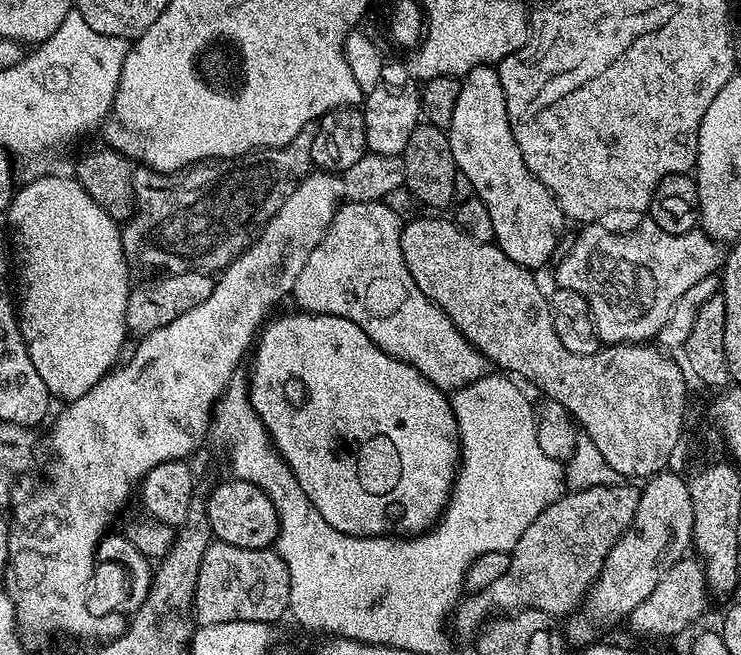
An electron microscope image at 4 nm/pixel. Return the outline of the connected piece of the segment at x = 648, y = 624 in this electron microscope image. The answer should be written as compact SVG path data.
M685 558L678 561L670 570L660 575L658 586L646 602L634 606L634 610L626 617L629 624L640 636L676 636L691 626L704 612L710 601L708 583L704 580L704 566L696 558Z

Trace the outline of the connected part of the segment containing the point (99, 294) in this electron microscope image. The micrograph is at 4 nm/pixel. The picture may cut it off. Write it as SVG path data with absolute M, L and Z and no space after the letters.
M71 175L68 176L40 176L37 180L32 180L29 184L24 184L15 189L12 197L12 203L8 205L6 209L6 215L8 215L8 224L13 228L12 240L10 239L10 248L14 253L14 272L20 275L20 300L18 296L18 319L20 322L20 333L22 338L26 342L26 350L30 354L30 362L34 362L34 370L38 370L38 374L42 377L42 382L46 382L46 390L49 397L60 399L60 402L71 402L82 398L82 394L89 392L93 386L101 380L104 376L108 375L112 371L114 365L121 359L120 351L124 348L124 336L129 335L128 323L126 322L126 302L128 301L128 293L130 291L130 283L128 284L128 272L130 273L130 265L128 257L126 255L126 240L122 235L122 228L117 221L110 218L110 214L106 214L106 210L102 210L102 206L98 206L98 202L94 202L94 198L90 198L90 194L86 194L86 190L82 190L82 186Z

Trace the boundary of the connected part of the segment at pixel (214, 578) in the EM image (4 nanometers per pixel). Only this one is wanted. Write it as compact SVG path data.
M213 542L202 558L196 583L194 620L197 625L222 622L262 622L275 625L289 611L290 570L272 548L246 550Z

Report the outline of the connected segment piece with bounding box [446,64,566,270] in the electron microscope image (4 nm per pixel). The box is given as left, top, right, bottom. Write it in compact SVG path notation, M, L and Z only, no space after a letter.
M483 64L464 75L458 106L454 106L454 118L450 118L446 131L459 175L470 178L475 199L490 210L496 247L529 270L549 263L558 238L566 231L566 217L550 190L528 169L518 142L514 142L500 73L495 67Z

